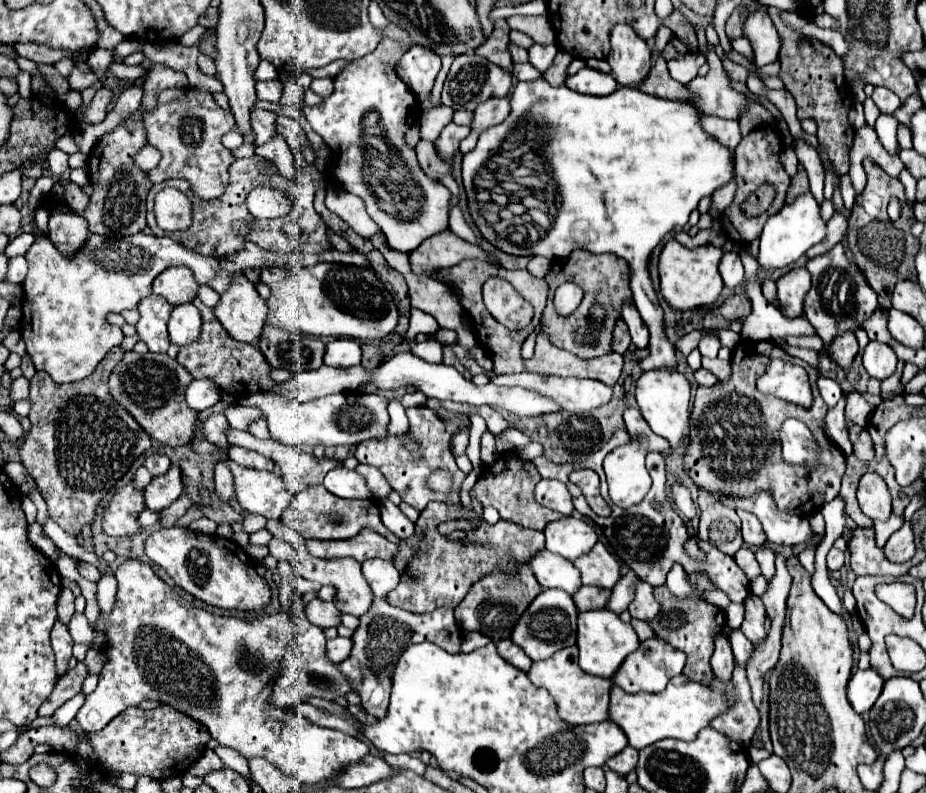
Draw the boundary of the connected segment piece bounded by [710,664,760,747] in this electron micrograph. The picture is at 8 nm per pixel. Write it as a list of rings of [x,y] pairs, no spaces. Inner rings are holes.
[[[736,664],[734,668],[734,686],[736,686],[736,702],[730,706],[730,710],[726,710],[726,714],[714,718],[710,726],[728,736],[730,740],[749,747],[750,740],[758,728],[760,716],[750,696],[746,668],[740,664]]]

